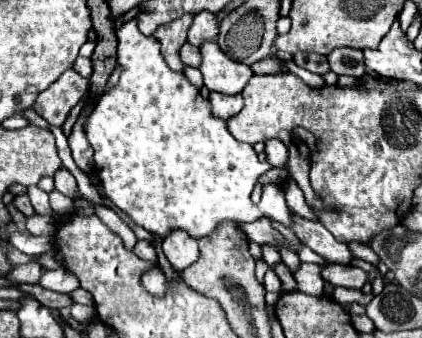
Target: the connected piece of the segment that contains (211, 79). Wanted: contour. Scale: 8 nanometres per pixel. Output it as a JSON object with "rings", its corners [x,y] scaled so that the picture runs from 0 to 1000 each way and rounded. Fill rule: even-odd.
{"rings":[[[502,121],[483,127],[474,139],[474,157],[479,157],[474,210],[483,222],[483,251],[493,257],[493,269],[564,281],[602,222],[592,198],[540,175]]]}

